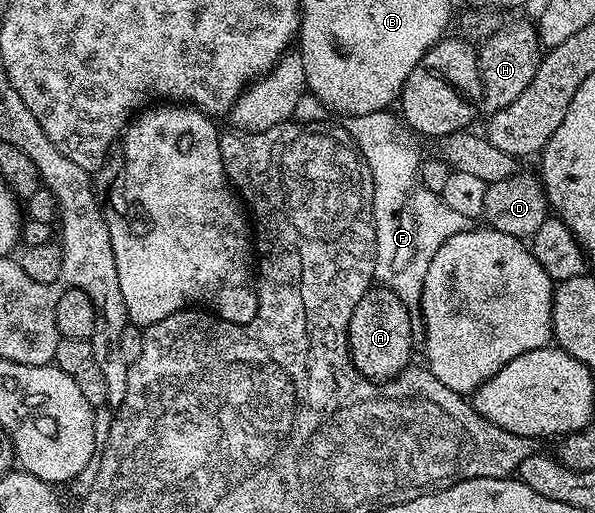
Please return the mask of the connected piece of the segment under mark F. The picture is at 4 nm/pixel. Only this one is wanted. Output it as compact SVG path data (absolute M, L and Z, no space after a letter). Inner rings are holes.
M392 110L346 115L343 123L349 130L348 138L365 158L373 174L373 224L377 234L373 278L380 286L396 293L405 307L420 308L423 277L427 273L427 265L431 265L431 257L435 257L435 253L439 253L439 245L455 237L455 233L474 230L475 221L463 217L463 213L455 213L455 209L451 209L438 192L423 185L413 187L413 179L415 183L423 159L417 156L411 144L397 139L402 128Z

